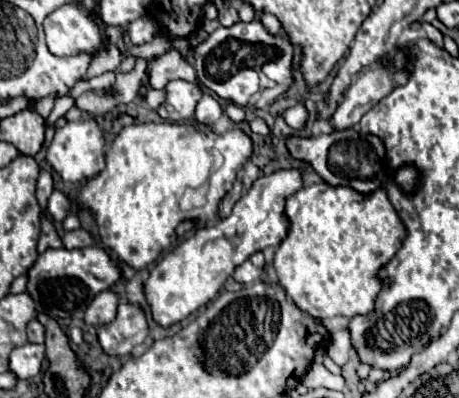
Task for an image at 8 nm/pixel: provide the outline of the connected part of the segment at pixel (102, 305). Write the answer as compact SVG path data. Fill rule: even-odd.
M103 291L91 301L83 319L87 325L93 325L93 327L111 323L117 315L117 305L119 305L117 295L113 291Z

